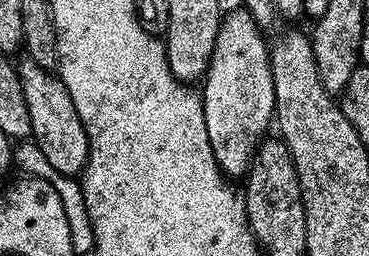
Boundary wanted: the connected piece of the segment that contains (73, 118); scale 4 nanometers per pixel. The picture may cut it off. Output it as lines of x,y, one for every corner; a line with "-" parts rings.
30,59
23,61
20,62
19,72
23,95
27,98
27,111
31,114
32,140
57,171
63,176
76,178
89,158
89,140
79,119
79,111
75,111
75,103
71,103
71,95
56,72
44,69

